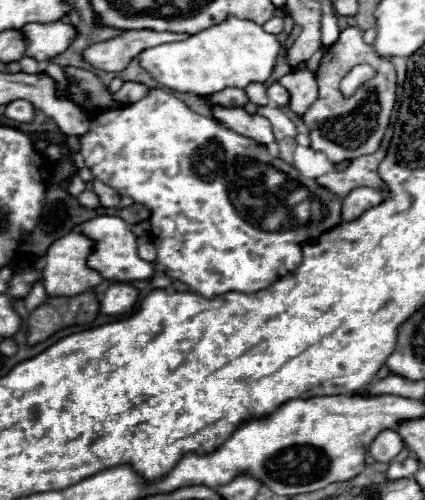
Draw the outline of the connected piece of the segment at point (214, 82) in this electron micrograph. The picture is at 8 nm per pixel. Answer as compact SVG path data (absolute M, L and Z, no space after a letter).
M229 16L223 24L215 24L203 32L187 36L187 40L147 48L137 58L139 66L161 86L175 92L205 96L223 88L245 88L251 82L267 82L279 50L279 40L273 34L267 34L259 24Z

